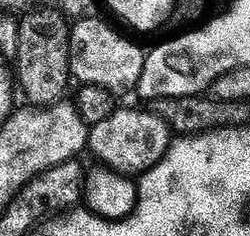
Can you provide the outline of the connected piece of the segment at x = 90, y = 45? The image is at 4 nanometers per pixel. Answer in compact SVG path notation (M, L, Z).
M85 16L71 27L69 72L80 86L97 86L113 96L124 94L127 90L135 91L140 85L145 57L145 47L123 38L114 27L107 26L96 18Z

